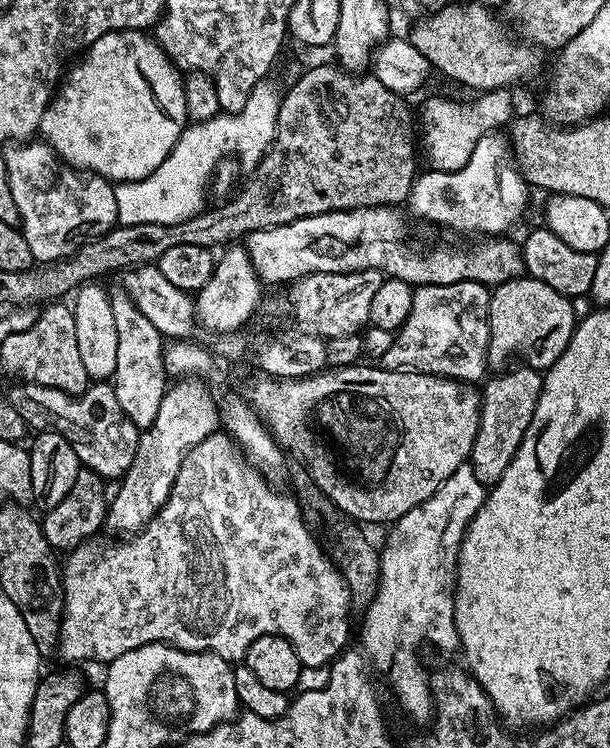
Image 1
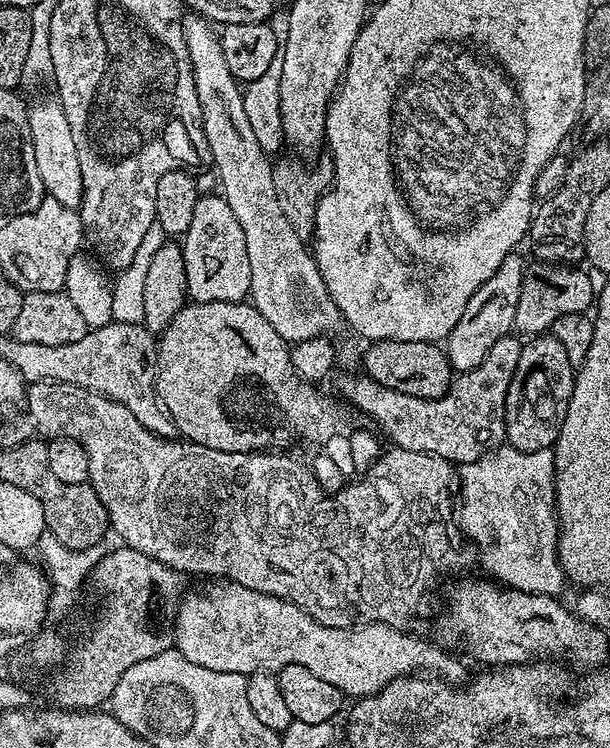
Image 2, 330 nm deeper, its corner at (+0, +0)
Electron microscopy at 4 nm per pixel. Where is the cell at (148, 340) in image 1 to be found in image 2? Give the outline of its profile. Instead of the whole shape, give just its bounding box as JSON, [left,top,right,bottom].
[28,98,83,209]

